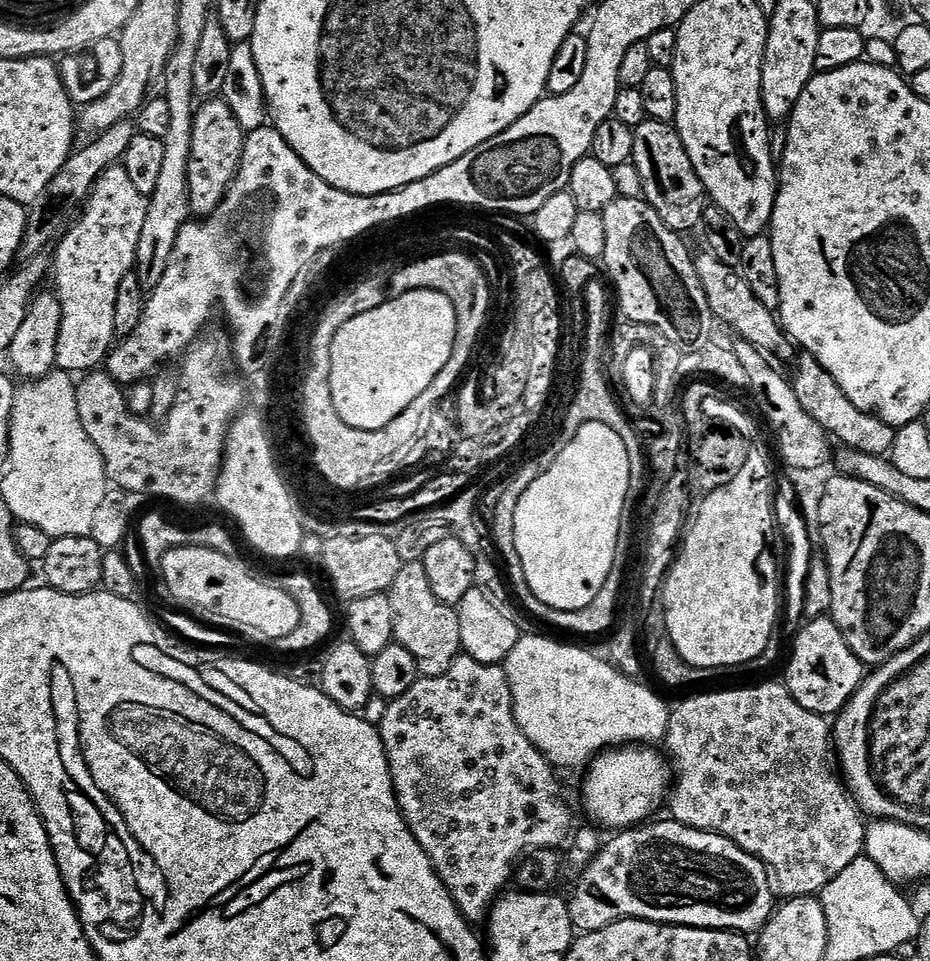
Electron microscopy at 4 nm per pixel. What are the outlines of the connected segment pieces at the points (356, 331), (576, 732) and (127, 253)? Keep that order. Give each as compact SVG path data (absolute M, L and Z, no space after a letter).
M434 290L401 292L385 299L378 310L358 314L358 318L346 322L346 326L338 330L330 354L330 390L338 418L342 418L346 426L354 426L358 430L376 432L389 426L450 362L455 337L454 306L446 294L438 294Z
M521 635L519 642L514 646L514 650L510 650L510 654L504 659L503 665L506 678L510 682L510 694L512 695L512 705L514 706L514 718L518 722L518 726L522 730L522 734L526 734L526 738L530 738L530 742L535 746L542 755L547 756L548 763L557 769L563 768L580 768L592 763L601 752L609 748L618 748L621 746L652 746L657 742L663 741L668 734L668 713L670 704L667 704L662 697L656 692L651 692L647 688L647 683L632 680L628 676L624 676L617 670L607 659L595 656L592 652L587 652L584 648L575 648L572 644L559 644L556 640L547 640L544 636L528 636Z
M123 166L107 168L96 180L82 211L80 221L69 227L59 237L54 248L51 275L56 275L54 293L60 300L62 314L61 334L57 340L57 358L55 367L69 374L87 374L99 369L107 361L108 353L117 339L114 330L114 298L118 298L118 286L122 278L133 271L138 250L138 234L142 234L142 222L146 222L148 201L130 182Z

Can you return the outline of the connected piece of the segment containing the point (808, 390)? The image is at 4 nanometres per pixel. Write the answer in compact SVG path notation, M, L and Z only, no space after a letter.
M804 354L801 357L800 361L799 359L795 361L796 377L792 376L790 381L802 404L802 410L818 422L833 441L840 440L836 442L843 447L853 448L862 454L887 457L894 446L897 429L858 410L858 406L854 406L854 402L850 402L850 398L842 394L836 379L813 356Z

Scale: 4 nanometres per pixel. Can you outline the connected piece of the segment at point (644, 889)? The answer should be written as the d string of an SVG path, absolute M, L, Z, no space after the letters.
M668 818L661 824L656 823L621 831L620 840L612 840L609 844L607 841L587 868L579 873L576 893L570 896L568 905L573 929L583 934L602 930L625 918L635 918L655 924L677 924L683 928L719 928L721 932L759 933L774 911L774 884L762 861L716 832L700 832L697 828L688 828Z

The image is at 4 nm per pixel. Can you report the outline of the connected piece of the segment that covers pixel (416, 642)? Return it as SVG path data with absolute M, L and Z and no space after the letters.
M420 560L401 563L398 578L394 578L387 593L390 606L394 610L395 643L406 646L418 662L421 676L446 674L450 666L462 655L460 635L458 634L458 614L453 605L442 602L426 578L426 566Z

